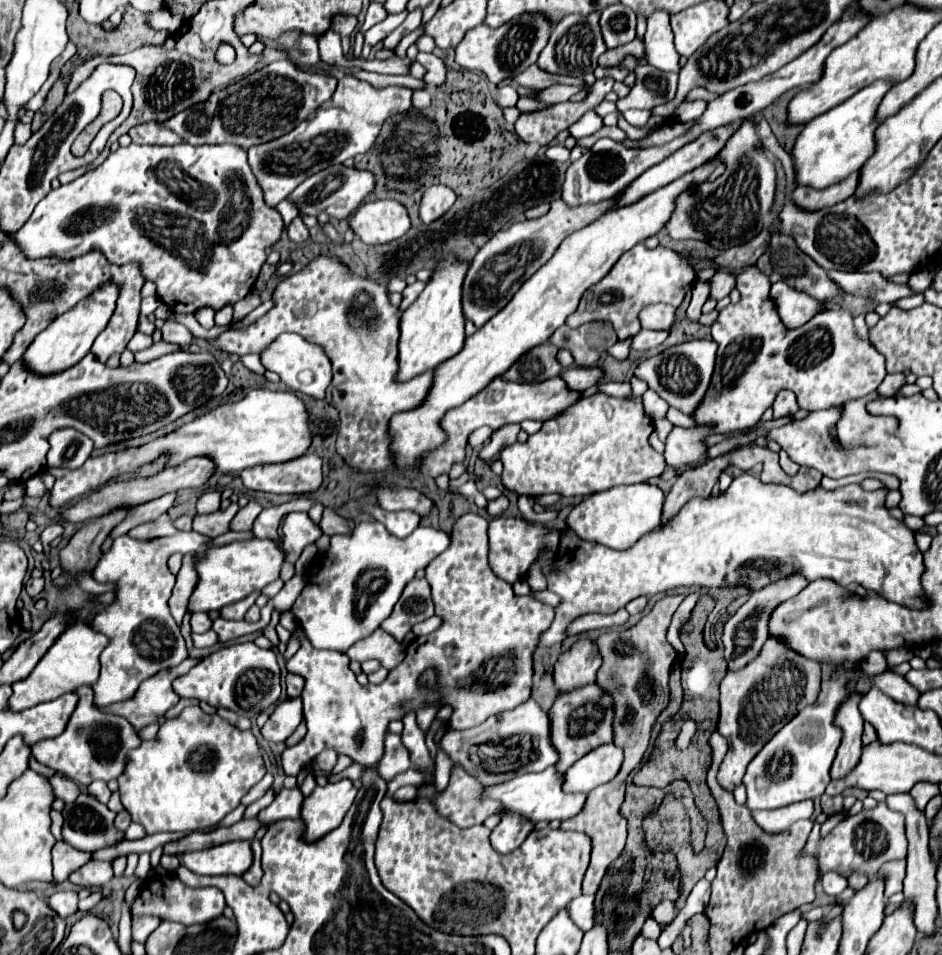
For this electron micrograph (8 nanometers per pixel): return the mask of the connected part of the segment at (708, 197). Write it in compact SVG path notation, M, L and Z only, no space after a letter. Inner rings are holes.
M745 121L735 131L735 135L727 141L723 151L719 153L719 157L725 161L727 169L717 181L703 183L703 185L691 189L691 191L685 191L683 195L679 195L675 213L671 215L669 223L665 225L665 231L673 239L699 239L699 241L711 243L715 249L727 249L727 247L733 247L733 245L747 243L749 239L759 235L769 225L769 211L771 211L773 193L775 193L775 167L767 159L763 145L759 143L759 137L755 135L753 123Z

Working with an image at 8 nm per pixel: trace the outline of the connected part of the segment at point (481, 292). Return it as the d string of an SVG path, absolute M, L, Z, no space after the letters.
M617 193L613 199L603 203L577 205L577 207L569 207L563 199L557 199L551 203L551 209L547 215L539 219L515 223L509 229L495 233L489 239L489 243L475 255L475 259L471 261L469 273L465 277L465 285L463 285L465 317L473 321L475 327L483 327L493 315L497 315L497 311L501 311L501 307L505 307L505 303L509 303L509 299L513 297L513 291L517 291L517 287L521 287L521 283L525 283L525 279L529 279L533 271L539 271L553 257L553 251L557 251L557 247L561 245L561 239L569 237L573 231L605 215L619 197L621 193Z

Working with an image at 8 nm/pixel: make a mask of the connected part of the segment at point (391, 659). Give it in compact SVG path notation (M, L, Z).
M377 629L377 631L373 631L373 635L369 635L369 639L357 641L347 651L347 657L357 659L357 661L377 659L385 669L391 671L393 667L397 667L401 663L401 659L405 659L405 649L389 633L385 633L383 629Z

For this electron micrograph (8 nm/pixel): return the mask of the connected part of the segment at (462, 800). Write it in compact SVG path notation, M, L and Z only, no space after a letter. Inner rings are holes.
M453 767L447 787L447 797L451 795L451 809L447 809L447 815L451 815L453 823L459 827L479 825L502 808L497 800L481 799L481 791L483 785L477 783L477 779L471 779L463 767Z

